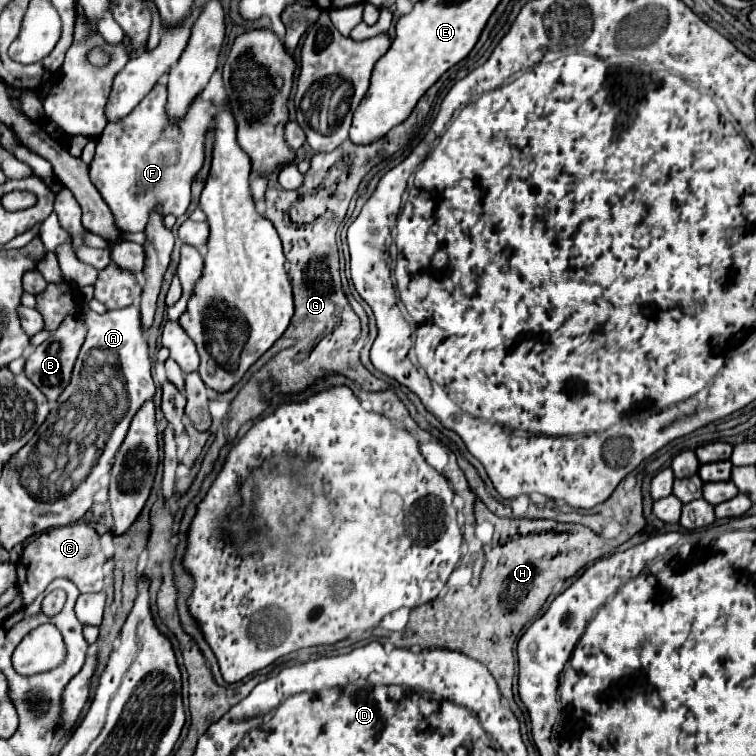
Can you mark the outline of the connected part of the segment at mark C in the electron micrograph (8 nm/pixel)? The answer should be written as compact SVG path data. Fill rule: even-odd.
M73 523L43 531L37 539L31 541L31 545L23 549L23 555L25 553L29 563L25 567L17 567L17 589L23 597L23 605L33 603L33 599L41 595L53 579L59 577L75 583L81 593L103 591L103 565L107 563L107 557L101 551L101 535L87 523Z

